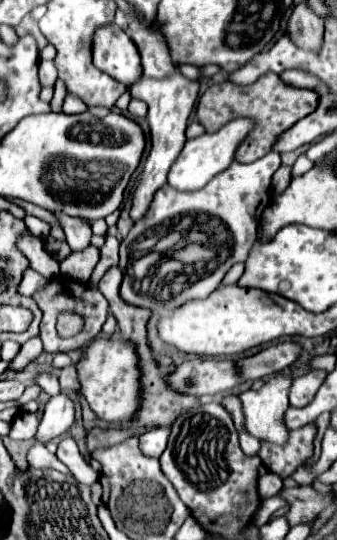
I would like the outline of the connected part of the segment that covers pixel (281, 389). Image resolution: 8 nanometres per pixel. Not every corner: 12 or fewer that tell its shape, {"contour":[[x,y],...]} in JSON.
{"contour":[[276,375],[240,393],[244,429],[286,445],[292,379]]}

